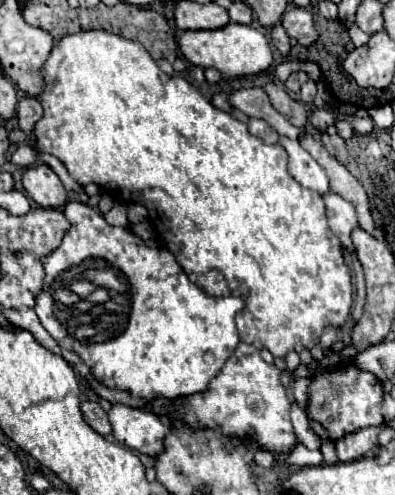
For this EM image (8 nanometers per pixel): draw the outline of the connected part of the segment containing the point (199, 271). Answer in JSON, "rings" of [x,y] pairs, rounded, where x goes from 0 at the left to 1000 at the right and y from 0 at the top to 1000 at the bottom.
{"rings":[[[205,63],[190,71],[165,71],[129,103],[119,127],[109,131],[109,172],[114,184],[99,196],[99,208],[114,220],[109,240],[89,253],[89,285],[94,301],[139,313],[175,345],[175,354],[200,370],[200,374],[225,374],[241,370],[271,390],[291,394],[311,410],[357,410],[377,418],[387,434],[387,455],[397,463],[403,483],[413,495],[443,515],[448,531],[468,547],[468,556],[504,576],[519,592],[529,596],[565,596],[565,592],[610,592],[625,600],[625,620],[600,636],[600,665],[605,665],[605,685],[615,693],[635,693],[651,705],[681,705],[691,721],[722,725],[727,713],[737,709],[767,709],[787,705],[808,693],[813,673],[823,661],[868,661],[873,644],[889,636],[894,620],[894,576],[889,576],[889,556],[884,539],[873,535],[868,523],[868,503],[853,487],[853,479],[838,471],[823,438],[823,410],[818,398],[787,382],[772,382],[757,374],[727,345],[727,309],[722,301],[696,289],[676,293],[656,277],[641,277],[625,265],[625,253],[590,240],[580,228],[544,220],[484,168],[473,168],[463,156],[428,156],[418,152],[397,127],[382,119],[382,111],[367,103],[357,87],[327,83],[316,75],[271,67],[271,63]]]}

